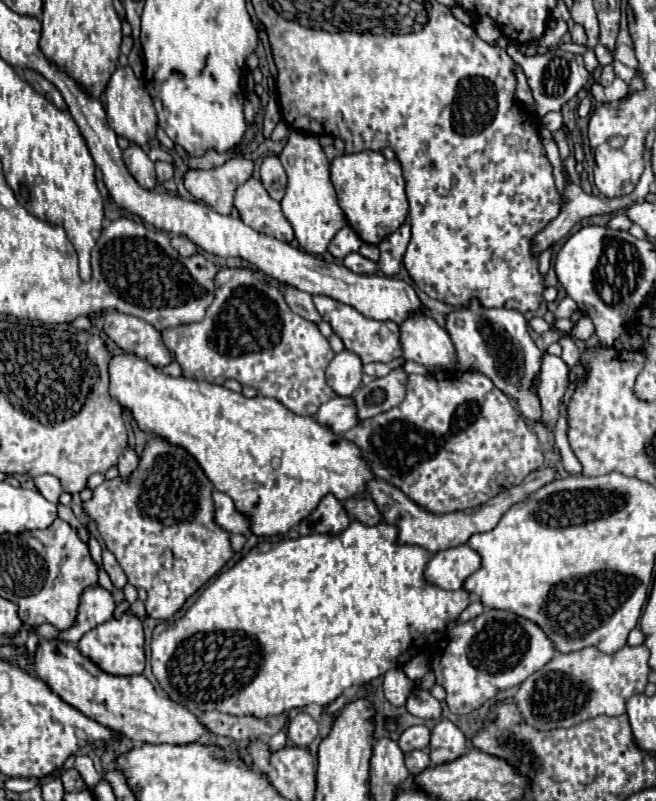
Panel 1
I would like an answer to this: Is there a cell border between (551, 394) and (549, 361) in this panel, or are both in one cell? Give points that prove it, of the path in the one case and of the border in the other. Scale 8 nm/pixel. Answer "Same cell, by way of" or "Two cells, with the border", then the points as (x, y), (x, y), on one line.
Same cell, by way of (548, 378)

